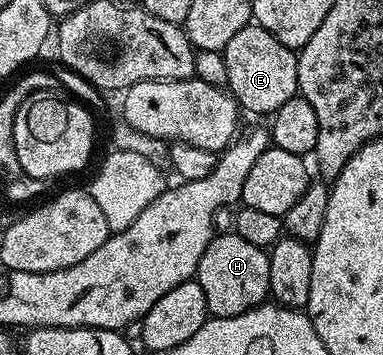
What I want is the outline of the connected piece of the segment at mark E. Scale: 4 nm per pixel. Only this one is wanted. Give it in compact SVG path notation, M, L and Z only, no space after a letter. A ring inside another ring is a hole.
M250 23L231 38L223 51L227 63L227 89L237 100L238 106L249 113L277 112L287 99L298 96L297 53L288 49L271 31L262 25Z

